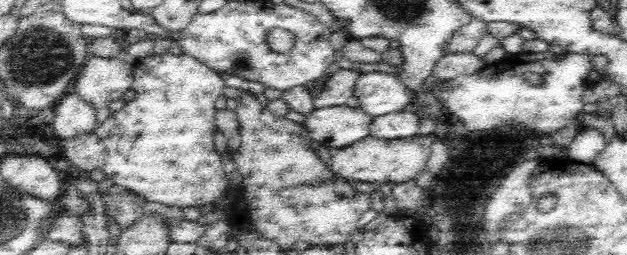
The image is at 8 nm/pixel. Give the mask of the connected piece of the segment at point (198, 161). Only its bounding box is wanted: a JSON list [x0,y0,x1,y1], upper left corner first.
[66,53,233,211]

